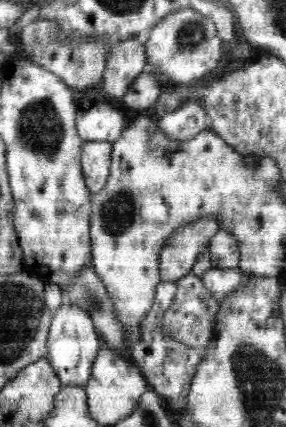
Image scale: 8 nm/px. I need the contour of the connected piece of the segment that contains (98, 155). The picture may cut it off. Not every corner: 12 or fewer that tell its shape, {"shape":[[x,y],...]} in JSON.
{"shape":[[91,140],[81,151],[82,174],[92,195],[110,175],[113,142]]}

